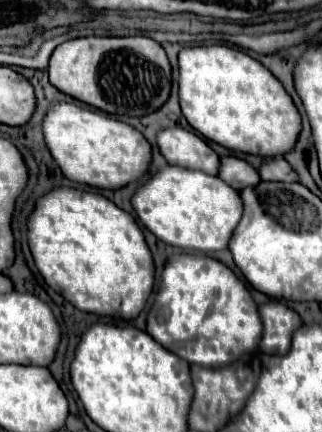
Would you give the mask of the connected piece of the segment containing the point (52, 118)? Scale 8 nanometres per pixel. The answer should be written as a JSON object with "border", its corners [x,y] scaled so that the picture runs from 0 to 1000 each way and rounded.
{"border":[[[174,238],[130,285],[149,345],[193,400],[236,424],[298,438],[373,438],[429,419],[472,382],[472,340],[435,303],[317,257],[230,238]]]}

